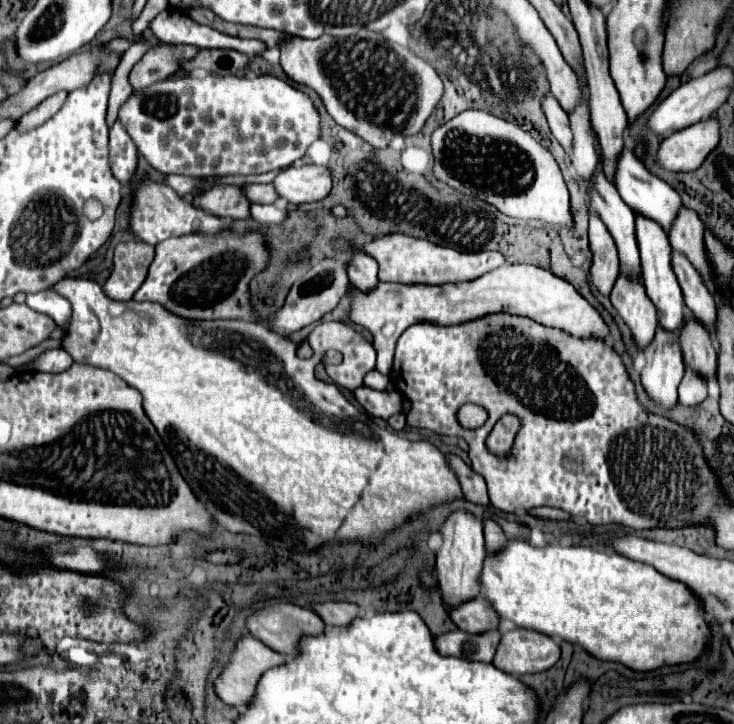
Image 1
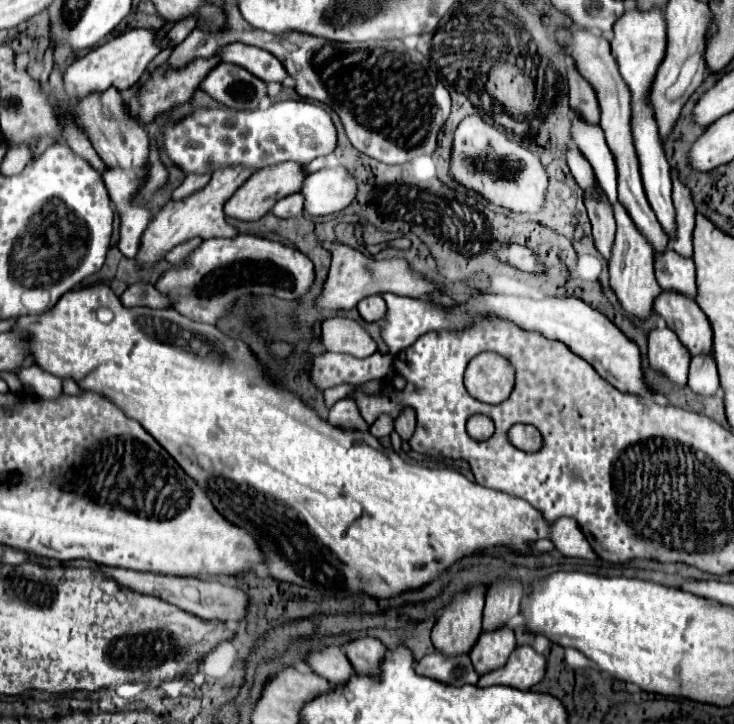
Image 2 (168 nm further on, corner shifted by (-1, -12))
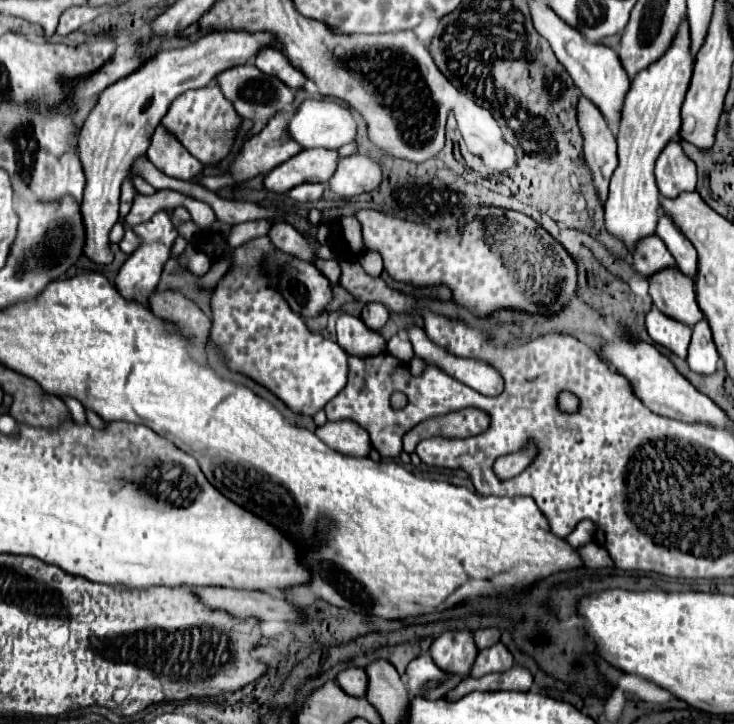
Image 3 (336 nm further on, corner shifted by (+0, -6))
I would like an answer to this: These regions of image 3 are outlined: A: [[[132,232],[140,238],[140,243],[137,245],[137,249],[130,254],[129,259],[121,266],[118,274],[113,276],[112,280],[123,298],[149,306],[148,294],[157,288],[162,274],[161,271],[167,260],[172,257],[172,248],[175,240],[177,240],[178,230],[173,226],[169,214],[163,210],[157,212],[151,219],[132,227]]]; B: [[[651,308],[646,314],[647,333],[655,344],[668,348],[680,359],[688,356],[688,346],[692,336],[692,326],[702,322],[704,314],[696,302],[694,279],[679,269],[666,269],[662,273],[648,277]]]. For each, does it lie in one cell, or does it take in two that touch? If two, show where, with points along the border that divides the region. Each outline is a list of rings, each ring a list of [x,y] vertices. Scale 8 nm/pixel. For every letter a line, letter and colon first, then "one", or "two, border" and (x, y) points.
A: one
B: two, border (651, 306), (655, 306), (666, 316), (672, 317), (691, 327)

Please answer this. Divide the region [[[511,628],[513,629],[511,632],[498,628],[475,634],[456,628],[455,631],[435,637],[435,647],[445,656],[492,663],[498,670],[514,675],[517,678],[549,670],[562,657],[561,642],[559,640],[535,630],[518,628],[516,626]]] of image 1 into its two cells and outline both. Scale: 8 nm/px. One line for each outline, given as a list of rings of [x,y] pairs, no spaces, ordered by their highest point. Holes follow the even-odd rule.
[[[511,627],[511,632],[503,630],[502,639],[498,644],[498,652],[493,657],[493,666],[507,674],[520,677],[549,670],[562,657],[561,642],[535,630]]]
[[[456,628],[455,631],[435,637],[435,647],[445,656],[493,663],[493,657],[498,652],[498,644],[502,639],[502,633],[501,628],[475,634]]]

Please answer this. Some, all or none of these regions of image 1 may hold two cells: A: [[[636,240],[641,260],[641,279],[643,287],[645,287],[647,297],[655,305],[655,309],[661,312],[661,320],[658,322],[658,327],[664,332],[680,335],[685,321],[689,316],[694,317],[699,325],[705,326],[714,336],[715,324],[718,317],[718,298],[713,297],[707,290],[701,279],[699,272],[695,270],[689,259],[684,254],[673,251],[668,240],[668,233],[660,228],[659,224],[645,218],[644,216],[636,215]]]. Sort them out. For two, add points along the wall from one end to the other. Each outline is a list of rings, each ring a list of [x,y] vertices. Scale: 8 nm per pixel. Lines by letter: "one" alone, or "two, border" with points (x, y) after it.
A: two, border (675, 252), (671, 256), (670, 264), (689, 315)

